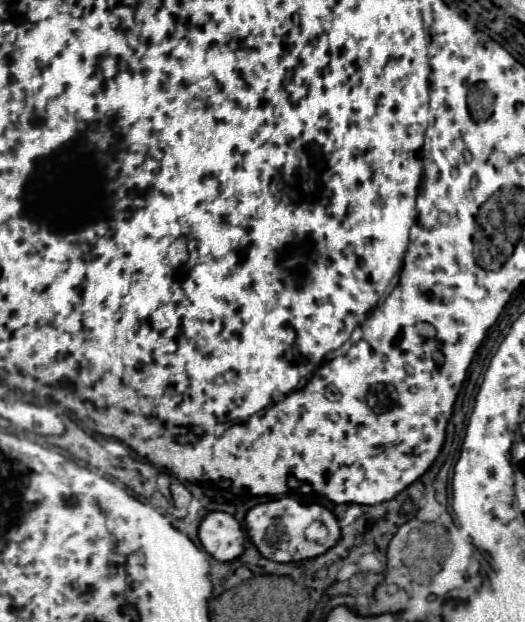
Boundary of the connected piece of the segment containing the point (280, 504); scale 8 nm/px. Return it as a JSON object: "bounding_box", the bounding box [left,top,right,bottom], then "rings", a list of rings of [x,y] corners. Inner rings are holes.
{"bounding_box":[245,497,341,563],"rings":[[[283,497],[283,499],[255,505],[247,513],[245,525],[247,525],[249,537],[255,543],[255,547],[259,549],[259,553],[271,561],[277,561],[277,563],[297,563],[297,561],[319,557],[319,555],[327,553],[341,539],[341,529],[339,529],[337,517],[327,507],[323,507],[319,503],[303,505],[295,497]],[[315,519],[321,519],[329,531],[329,539],[323,545],[305,539],[305,527]]]}

